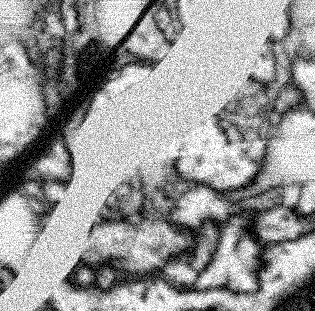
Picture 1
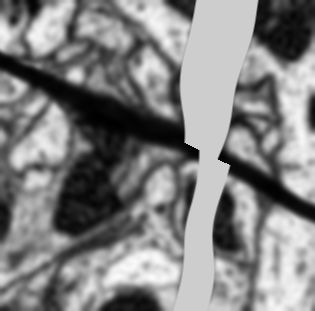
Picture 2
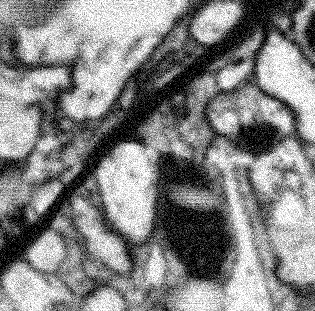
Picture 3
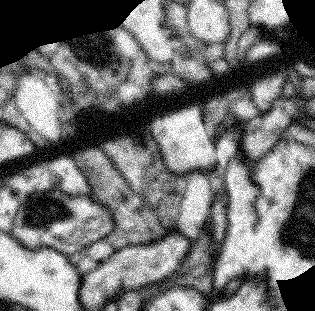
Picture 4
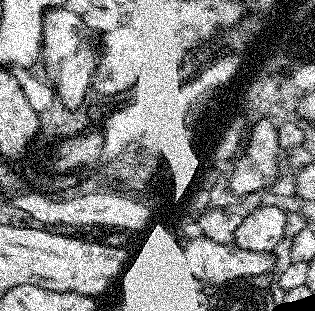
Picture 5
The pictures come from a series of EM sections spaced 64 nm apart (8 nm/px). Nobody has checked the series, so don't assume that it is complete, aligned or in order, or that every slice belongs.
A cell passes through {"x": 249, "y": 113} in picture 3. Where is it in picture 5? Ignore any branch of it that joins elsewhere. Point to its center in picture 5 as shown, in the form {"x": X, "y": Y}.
{"x": 70, "y": 61}

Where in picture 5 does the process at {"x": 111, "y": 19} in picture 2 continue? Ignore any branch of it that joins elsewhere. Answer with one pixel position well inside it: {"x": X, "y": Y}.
{"x": 208, "y": 262}

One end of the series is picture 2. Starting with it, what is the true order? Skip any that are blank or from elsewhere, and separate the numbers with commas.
2, 1, 4, 3, 5

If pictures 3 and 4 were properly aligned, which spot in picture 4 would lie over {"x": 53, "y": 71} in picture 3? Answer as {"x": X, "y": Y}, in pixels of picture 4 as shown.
{"x": 269, "y": 145}

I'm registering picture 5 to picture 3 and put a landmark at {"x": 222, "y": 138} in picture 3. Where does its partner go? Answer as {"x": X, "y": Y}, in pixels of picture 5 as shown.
{"x": 97, "y": 89}

